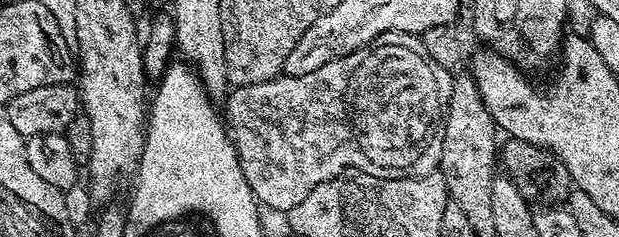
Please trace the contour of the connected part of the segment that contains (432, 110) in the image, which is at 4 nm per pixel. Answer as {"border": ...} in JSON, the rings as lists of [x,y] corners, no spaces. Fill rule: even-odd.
{"border":[[[391,32],[390,34],[380,34],[369,46],[359,48],[342,58],[331,60],[331,64],[323,64],[323,68],[315,68],[315,72],[307,72],[307,76],[285,74],[284,76],[267,80],[263,84],[236,87],[227,98],[227,103],[229,102],[227,126],[231,131],[233,147],[237,149],[237,159],[243,168],[243,176],[251,188],[253,197],[257,199],[264,209],[266,206],[269,210],[288,212],[291,208],[295,208],[295,204],[300,204],[315,188],[319,188],[319,184],[323,184],[348,170],[362,170],[371,176],[379,176],[380,178],[403,178],[403,172],[407,172],[407,170],[421,172],[421,178],[434,173],[441,164],[443,138],[433,138],[427,132],[445,132],[445,130],[429,130],[431,124],[435,124],[435,120],[437,120],[439,108],[431,106],[431,102],[435,104],[435,100],[433,100],[435,84],[433,84],[433,80],[429,76],[429,68],[425,66],[425,60],[431,60],[431,56],[427,56],[427,48],[423,48],[418,35]]]}

